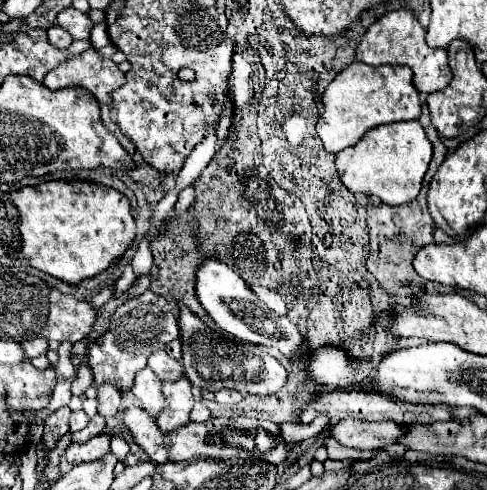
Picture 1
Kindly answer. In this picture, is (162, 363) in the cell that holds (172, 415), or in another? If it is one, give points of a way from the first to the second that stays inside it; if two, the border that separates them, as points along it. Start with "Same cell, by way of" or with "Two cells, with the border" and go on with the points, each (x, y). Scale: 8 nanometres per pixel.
Two cells, with the border (163, 382), (173, 383), (183, 378), (183, 376), (185, 376)

